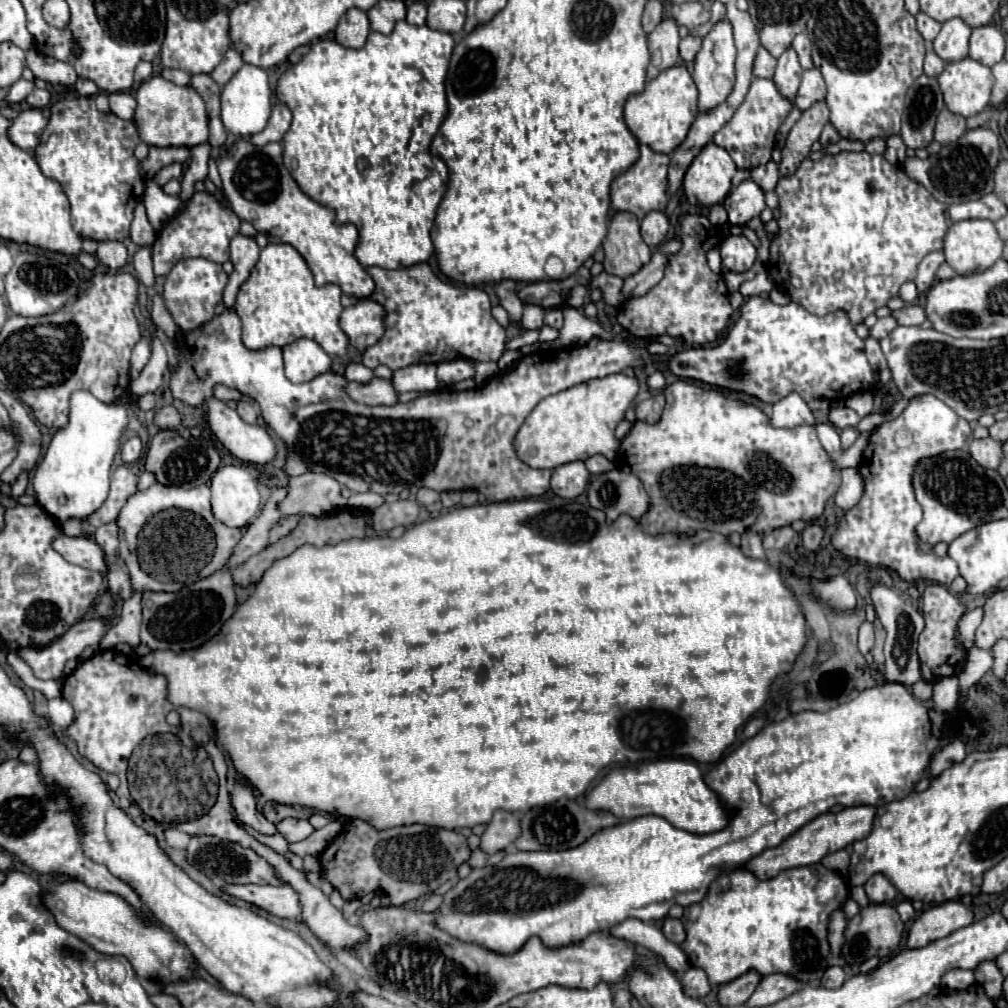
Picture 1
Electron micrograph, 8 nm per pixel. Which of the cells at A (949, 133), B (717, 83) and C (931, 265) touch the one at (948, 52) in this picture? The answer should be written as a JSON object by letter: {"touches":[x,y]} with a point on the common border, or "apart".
{"A":"apart","B":"apart","C":"apart"}

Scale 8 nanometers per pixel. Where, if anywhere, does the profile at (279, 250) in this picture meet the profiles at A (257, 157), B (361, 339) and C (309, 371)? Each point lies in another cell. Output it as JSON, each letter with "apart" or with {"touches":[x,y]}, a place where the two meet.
{"A":{"touches":[308,266]},"B":{"touches":[341,328]},"C":{"touches":[312,340]}}

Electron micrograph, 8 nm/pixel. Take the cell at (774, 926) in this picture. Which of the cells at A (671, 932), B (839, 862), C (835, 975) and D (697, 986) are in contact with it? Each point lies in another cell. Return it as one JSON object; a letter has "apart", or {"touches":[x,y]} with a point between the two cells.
{"A":{"touches":[684,930]},"B":{"touches":[832,869]},"C":{"touches":[823,974]},"D":{"touches":[705,973]}}

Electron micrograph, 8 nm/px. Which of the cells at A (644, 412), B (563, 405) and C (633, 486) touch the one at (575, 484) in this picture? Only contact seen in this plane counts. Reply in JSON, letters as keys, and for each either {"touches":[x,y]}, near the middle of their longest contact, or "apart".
{"A":"apart","B":{"touches":[568,462]},"C":{"touches":[587,483]}}

